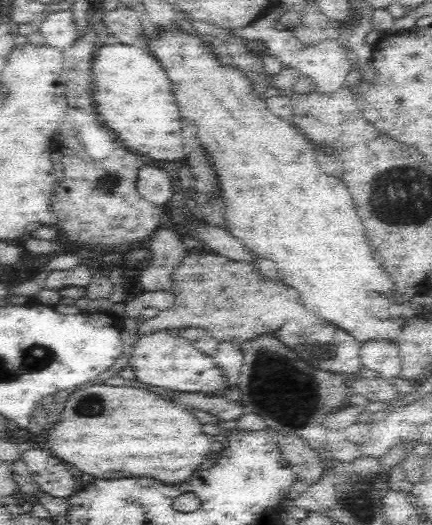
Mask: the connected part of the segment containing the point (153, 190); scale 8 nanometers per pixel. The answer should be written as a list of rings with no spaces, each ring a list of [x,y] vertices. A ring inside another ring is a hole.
[[[146,165],[140,169],[137,189],[145,201],[161,208],[171,201],[177,188],[171,184],[171,180],[165,170]]]

